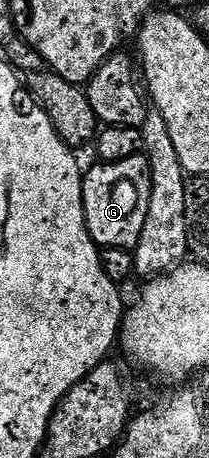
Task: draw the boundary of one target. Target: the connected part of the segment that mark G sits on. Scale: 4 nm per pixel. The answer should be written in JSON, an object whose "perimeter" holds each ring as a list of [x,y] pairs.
{"perimeter":[[[141,153],[134,157],[126,157],[126,161],[118,161],[117,163],[97,162],[97,167],[92,167],[83,172],[84,177],[84,216],[86,217],[86,225],[88,232],[97,247],[103,249],[106,247],[122,247],[125,249],[135,248],[138,237],[142,237],[142,225],[146,225],[146,217],[150,209],[150,189],[152,188],[152,170],[150,169],[150,161],[147,155]]]}

